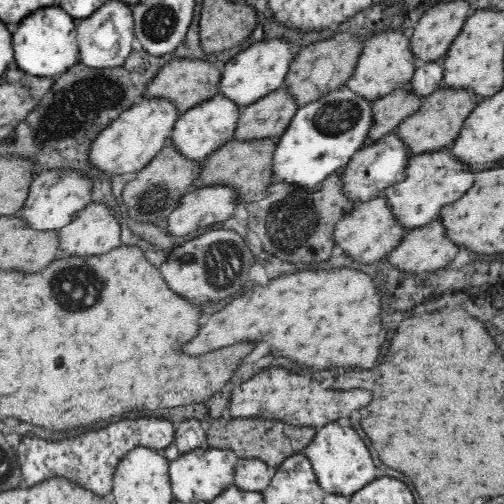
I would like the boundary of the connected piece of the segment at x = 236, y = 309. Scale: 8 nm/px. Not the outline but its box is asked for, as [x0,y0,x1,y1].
[184,268,382,368]

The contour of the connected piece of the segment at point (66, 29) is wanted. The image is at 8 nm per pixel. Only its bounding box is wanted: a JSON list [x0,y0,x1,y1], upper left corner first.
[11,6,79,78]

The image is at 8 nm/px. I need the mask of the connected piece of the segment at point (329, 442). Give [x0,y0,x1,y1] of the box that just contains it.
[301,421,376,497]

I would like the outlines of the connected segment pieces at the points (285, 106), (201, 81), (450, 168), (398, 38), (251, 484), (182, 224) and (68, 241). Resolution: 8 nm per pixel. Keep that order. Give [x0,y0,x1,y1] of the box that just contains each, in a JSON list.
[[235,86,299,140],[145,58,222,114],[384,148,474,229],[347,28,419,103],[233,458,275,492],[165,185,240,237],[59,202,122,254]]

